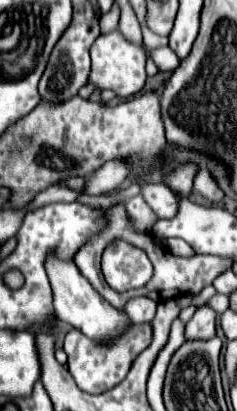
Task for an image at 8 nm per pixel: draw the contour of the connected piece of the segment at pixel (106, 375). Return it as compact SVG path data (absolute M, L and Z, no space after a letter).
M133 324L133 328L127 334L123 334L119 340L115 340L113 346L97 346L91 340L87 340L79 330L71 330L65 336L63 350L69 356L67 368L73 376L73 380L77 382L77 386L89 394L101 394L101 392L117 386L127 376L131 362L143 348L149 346L149 342L151 342L151 326L149 324Z

